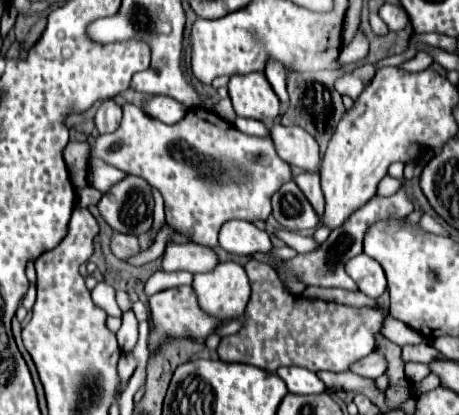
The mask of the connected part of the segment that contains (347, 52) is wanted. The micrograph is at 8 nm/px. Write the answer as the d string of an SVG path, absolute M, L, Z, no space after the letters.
M356 30L354 38L342 48L340 60L343 64L357 63L364 60L366 54L368 54L368 46L370 46L370 42L368 42L366 34L362 30Z

